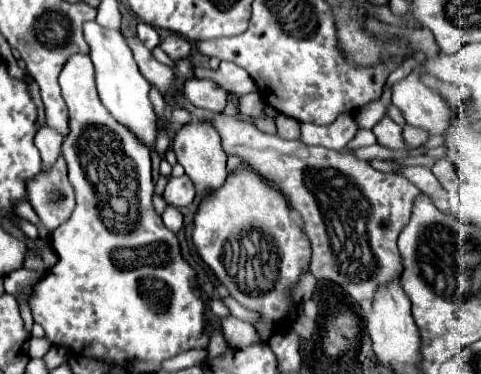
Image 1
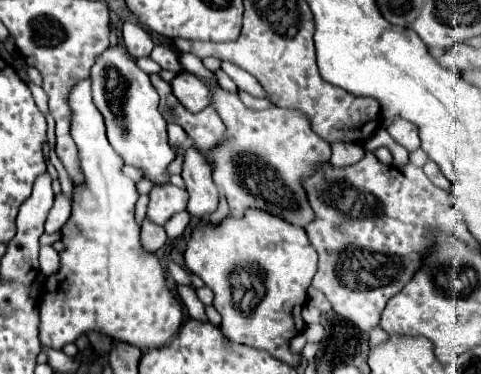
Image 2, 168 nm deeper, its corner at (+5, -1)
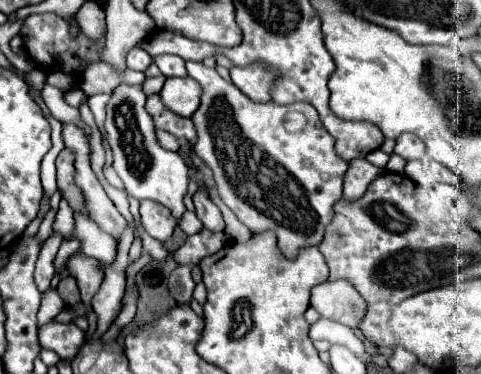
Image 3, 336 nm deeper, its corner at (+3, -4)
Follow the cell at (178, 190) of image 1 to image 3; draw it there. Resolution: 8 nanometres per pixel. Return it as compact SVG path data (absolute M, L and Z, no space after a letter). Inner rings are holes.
M152 200L140 202L140 218L142 228L158 242L166 242L176 228L176 222L172 220L168 208L162 208L162 204L156 204Z

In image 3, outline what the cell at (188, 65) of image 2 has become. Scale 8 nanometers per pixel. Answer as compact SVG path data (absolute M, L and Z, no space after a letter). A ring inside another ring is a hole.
M186 62L186 70L188 76L202 86L200 106L192 114L192 122L198 132L194 150L214 172L222 202L252 232L272 230L280 252L288 260L294 260L302 248L318 246L324 238L326 226L334 218L334 204L342 198L342 182L348 170L348 162L334 150L334 138L326 132L326 128L322 128L318 112L306 102L290 106L252 102L232 82L226 82L214 68L206 68L202 62Z

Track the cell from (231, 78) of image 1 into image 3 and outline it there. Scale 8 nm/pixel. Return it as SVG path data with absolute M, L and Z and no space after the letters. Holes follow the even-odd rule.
M164 76L147 78L143 84L143 91L145 95L148 97L153 94L157 94L164 85L166 78Z

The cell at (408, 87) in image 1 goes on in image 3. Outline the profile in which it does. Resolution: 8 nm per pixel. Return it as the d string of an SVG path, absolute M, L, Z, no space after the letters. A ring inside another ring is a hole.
M404 134L396 140L394 154L402 156L404 160L424 160L426 158L426 148L424 148L424 142L418 136Z

